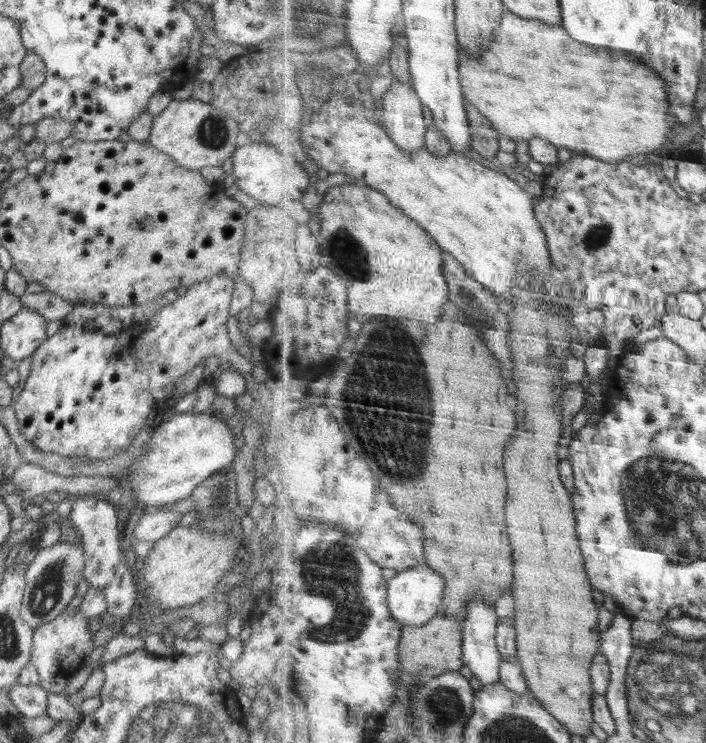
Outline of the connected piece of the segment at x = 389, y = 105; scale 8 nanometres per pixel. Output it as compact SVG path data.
M392 82L382 102L387 131L400 148L415 153L426 147L429 125L424 118L425 102L416 88L404 82Z

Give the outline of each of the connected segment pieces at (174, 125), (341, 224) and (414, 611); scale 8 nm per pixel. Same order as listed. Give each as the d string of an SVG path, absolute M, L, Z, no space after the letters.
M174 100L153 118L147 141L160 152L166 153L180 166L199 170L204 166L222 166L237 149L238 123L223 110L200 100Z
M344 183L325 187L314 200L319 224L317 232L322 239L324 264L333 268L349 284L349 310L356 320L370 322L382 316L410 318L412 322L440 322L442 308L450 298L450 286L444 274L444 249L424 226L393 204L385 192L365 183Z
M418 566L406 572L400 572L390 580L390 608L394 616L406 624L406 626L424 626L428 624L432 618L438 616L440 606L444 602L444 592L446 592L446 580L440 572L436 572L434 568L426 566Z

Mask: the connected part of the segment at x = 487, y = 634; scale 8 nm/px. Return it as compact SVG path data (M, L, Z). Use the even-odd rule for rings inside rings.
M478 596L470 604L470 614L465 618L465 664L484 686L502 683L501 664L504 660L497 641L500 616L492 604Z

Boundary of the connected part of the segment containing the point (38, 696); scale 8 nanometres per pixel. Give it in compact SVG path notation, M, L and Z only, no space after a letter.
M14 683L7 695L26 718L38 718L47 712L47 692L40 685Z

